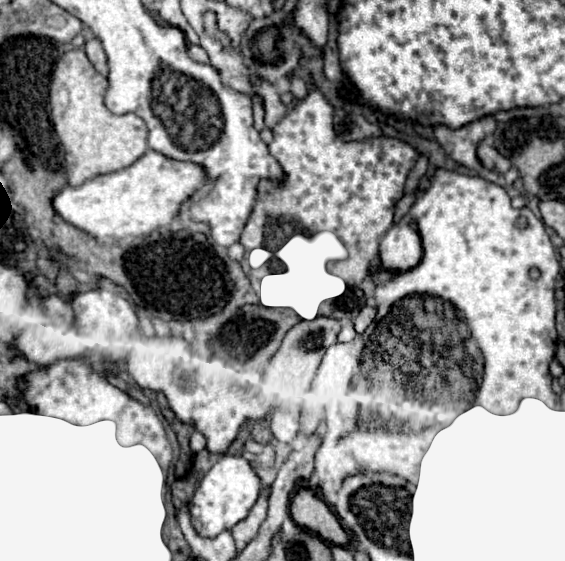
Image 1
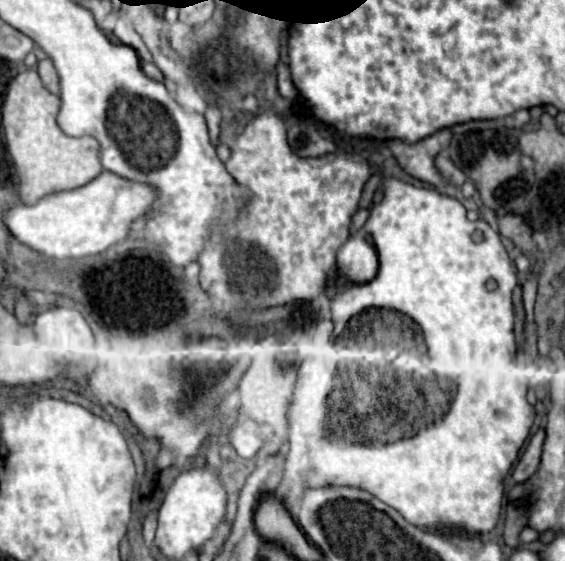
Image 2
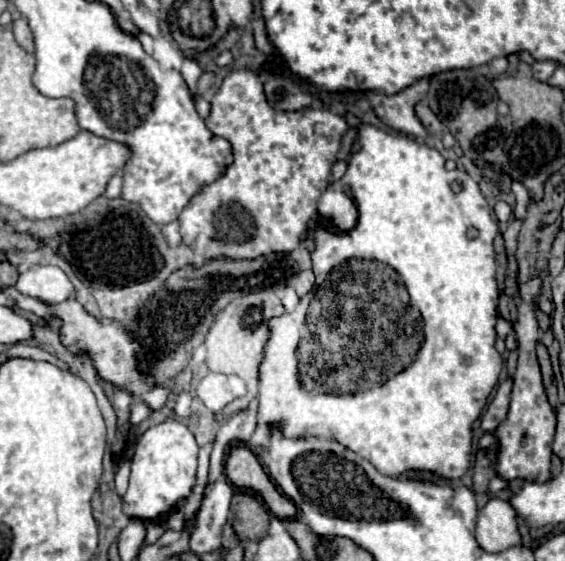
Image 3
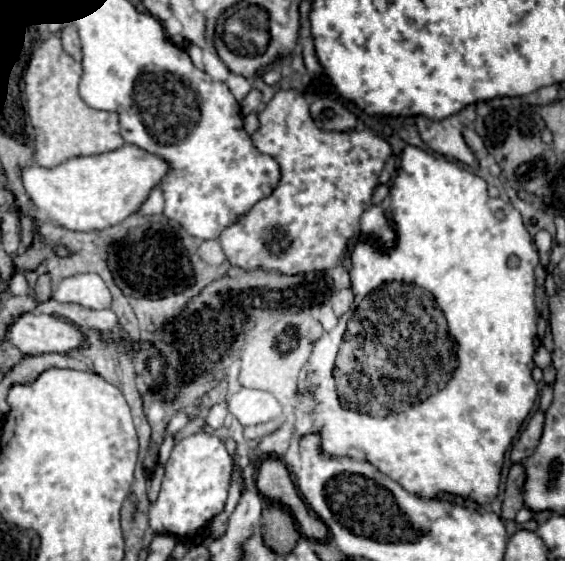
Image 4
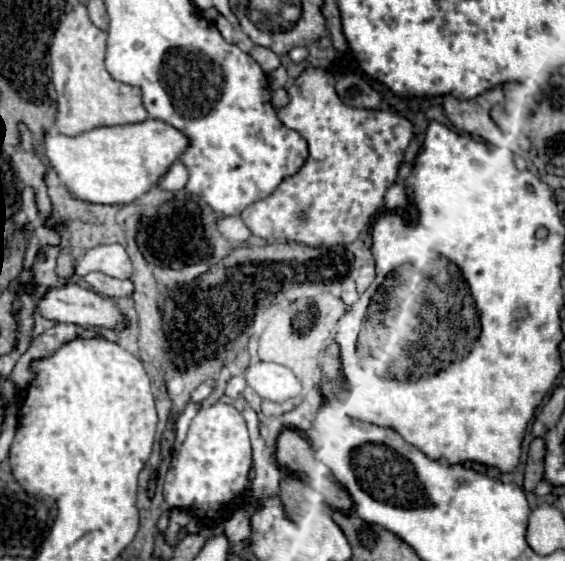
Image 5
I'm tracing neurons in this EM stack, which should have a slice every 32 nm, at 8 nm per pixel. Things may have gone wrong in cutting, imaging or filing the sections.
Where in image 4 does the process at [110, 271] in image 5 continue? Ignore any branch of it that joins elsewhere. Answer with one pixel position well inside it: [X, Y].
[89, 290]

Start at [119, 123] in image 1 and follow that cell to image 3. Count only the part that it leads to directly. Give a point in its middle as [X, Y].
[24, 121]

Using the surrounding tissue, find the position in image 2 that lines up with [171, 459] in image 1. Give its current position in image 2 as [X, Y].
[134, 477]

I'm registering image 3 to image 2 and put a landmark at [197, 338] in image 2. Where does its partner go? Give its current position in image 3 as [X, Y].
[179, 290]

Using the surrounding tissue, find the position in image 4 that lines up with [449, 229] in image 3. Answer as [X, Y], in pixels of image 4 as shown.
[489, 256]

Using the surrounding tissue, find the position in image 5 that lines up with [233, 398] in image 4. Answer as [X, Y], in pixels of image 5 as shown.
[253, 372]

